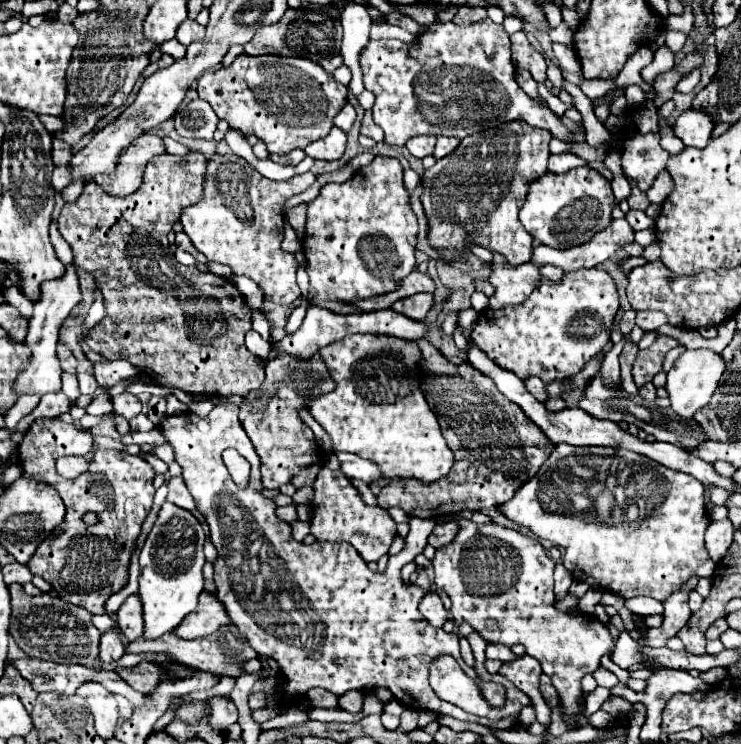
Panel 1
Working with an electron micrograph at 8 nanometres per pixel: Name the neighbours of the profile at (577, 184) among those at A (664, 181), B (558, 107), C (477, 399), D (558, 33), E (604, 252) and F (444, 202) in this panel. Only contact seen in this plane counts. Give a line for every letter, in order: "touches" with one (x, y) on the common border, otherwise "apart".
A: apart
B: apart
C: apart
D: apart
E: touches (578, 244)
F: touches (523, 204)

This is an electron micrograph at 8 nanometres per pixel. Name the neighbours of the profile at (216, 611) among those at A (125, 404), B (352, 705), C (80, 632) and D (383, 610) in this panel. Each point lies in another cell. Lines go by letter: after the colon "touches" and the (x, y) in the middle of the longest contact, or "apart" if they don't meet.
A: apart
B: apart
C: apart
D: touches (224, 607)

